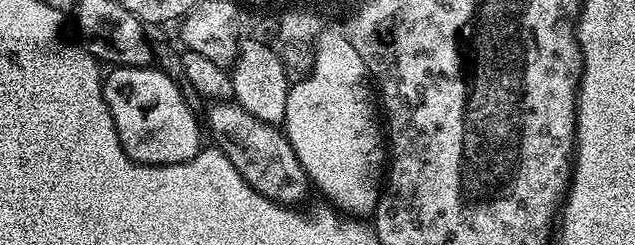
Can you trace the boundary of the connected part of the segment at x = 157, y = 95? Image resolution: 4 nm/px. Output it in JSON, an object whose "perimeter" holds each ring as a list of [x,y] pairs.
{"perimeter":[[[116,65],[104,76],[103,98],[113,115],[113,123],[117,127],[117,139],[121,139],[121,147],[129,159],[142,165],[172,165],[192,161],[198,155],[199,121],[191,110],[189,102],[183,98],[179,85],[167,73],[162,73],[158,67]]]}

